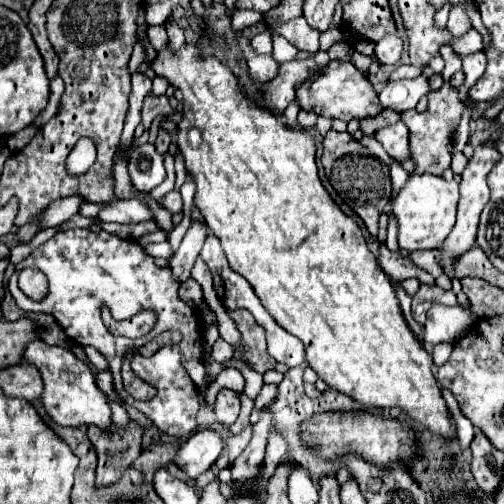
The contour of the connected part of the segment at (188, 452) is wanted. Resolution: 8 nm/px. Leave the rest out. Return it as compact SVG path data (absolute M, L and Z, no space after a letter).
M201 430L181 444L175 462L187 472L189 478L197 478L207 472L223 452L223 438L215 430Z

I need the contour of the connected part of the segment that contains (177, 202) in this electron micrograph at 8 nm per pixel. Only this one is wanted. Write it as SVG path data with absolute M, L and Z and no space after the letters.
M173 190L173 192L169 192L167 196L163 196L163 200L161 200L161 208L169 210L171 214L175 214L175 212L183 212L183 200L181 200L181 194L179 194L177 190Z

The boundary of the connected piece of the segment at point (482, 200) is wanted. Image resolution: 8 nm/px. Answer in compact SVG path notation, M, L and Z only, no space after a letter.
M479 144L475 148L475 154L473 158L469 160L467 168L463 170L461 174L461 198L459 198L459 210L457 210L457 224L455 228L451 230L451 234L447 236L445 244L443 244L443 256L441 256L441 264L445 268L445 272L453 278L453 260L463 254L465 250L469 250L473 244L475 244L475 238L477 238L477 222L479 222L479 214L481 210L485 208L489 196L491 196L491 190L487 186L487 174L489 170L499 162L499 150L493 146L493 144Z

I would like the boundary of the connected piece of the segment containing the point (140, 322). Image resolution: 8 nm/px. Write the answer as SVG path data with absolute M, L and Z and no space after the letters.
M103 308L103 322L105 322L107 330L115 336L129 336L129 338L145 336L155 322L153 316L155 316L153 312L141 312L133 318L127 318L127 320L115 320L111 316L111 312L107 312L107 308Z

